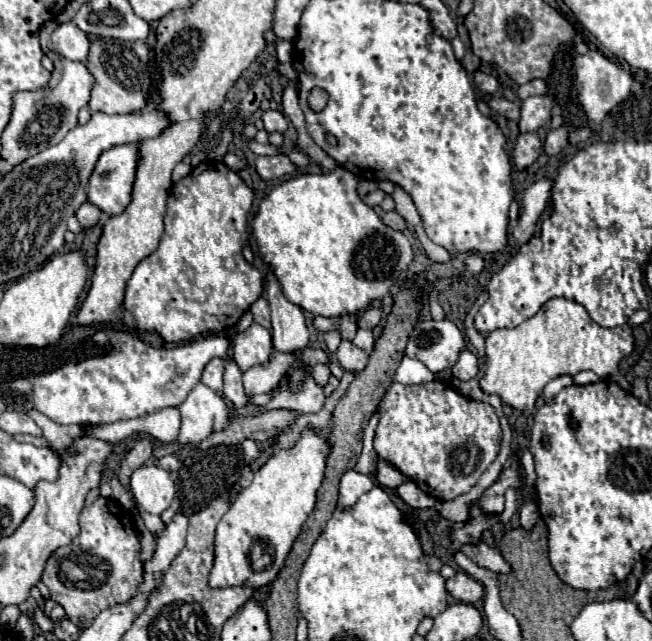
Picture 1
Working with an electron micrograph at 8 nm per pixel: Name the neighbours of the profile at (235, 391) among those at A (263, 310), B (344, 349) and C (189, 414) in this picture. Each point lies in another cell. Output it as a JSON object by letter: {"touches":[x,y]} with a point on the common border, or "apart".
{"A":"apart","B":"apart","C":{"touches":[226,400]}}

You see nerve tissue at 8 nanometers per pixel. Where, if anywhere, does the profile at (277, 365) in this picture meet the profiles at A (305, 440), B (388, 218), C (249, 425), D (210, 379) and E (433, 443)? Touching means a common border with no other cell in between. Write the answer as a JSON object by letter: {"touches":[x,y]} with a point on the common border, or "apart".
{"A":"apart","B":"apart","C":"apart","D":"apart","E":"apart"}

